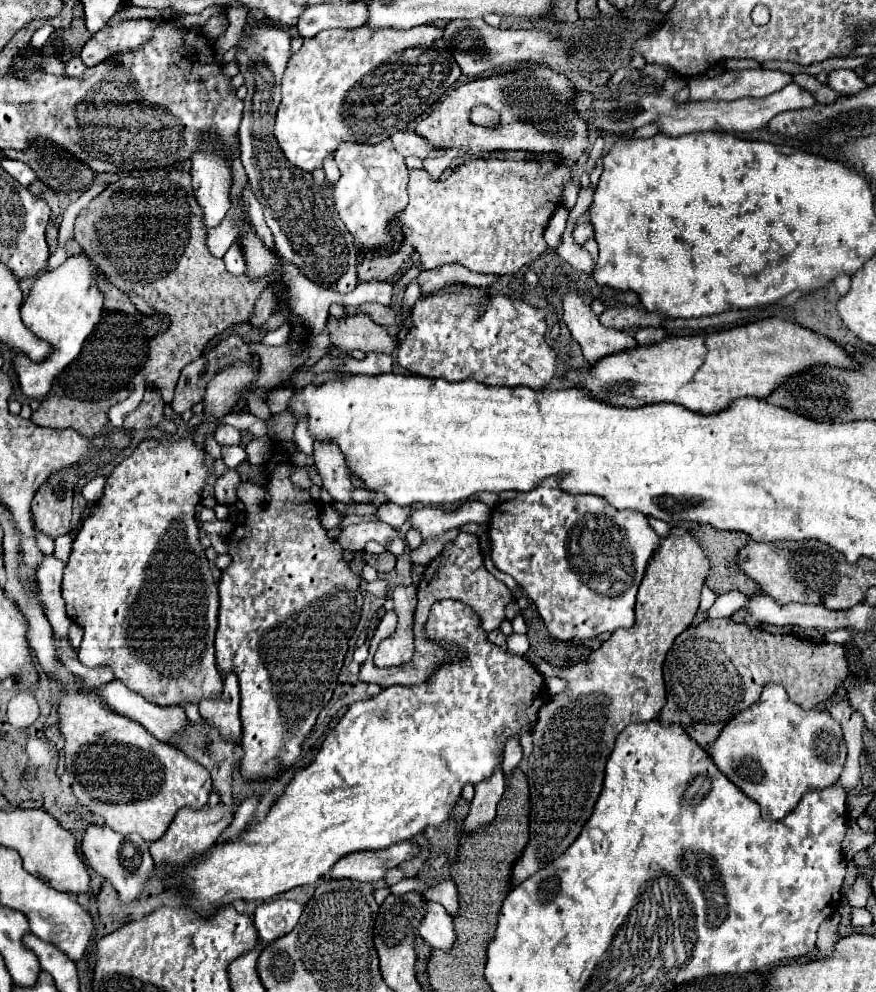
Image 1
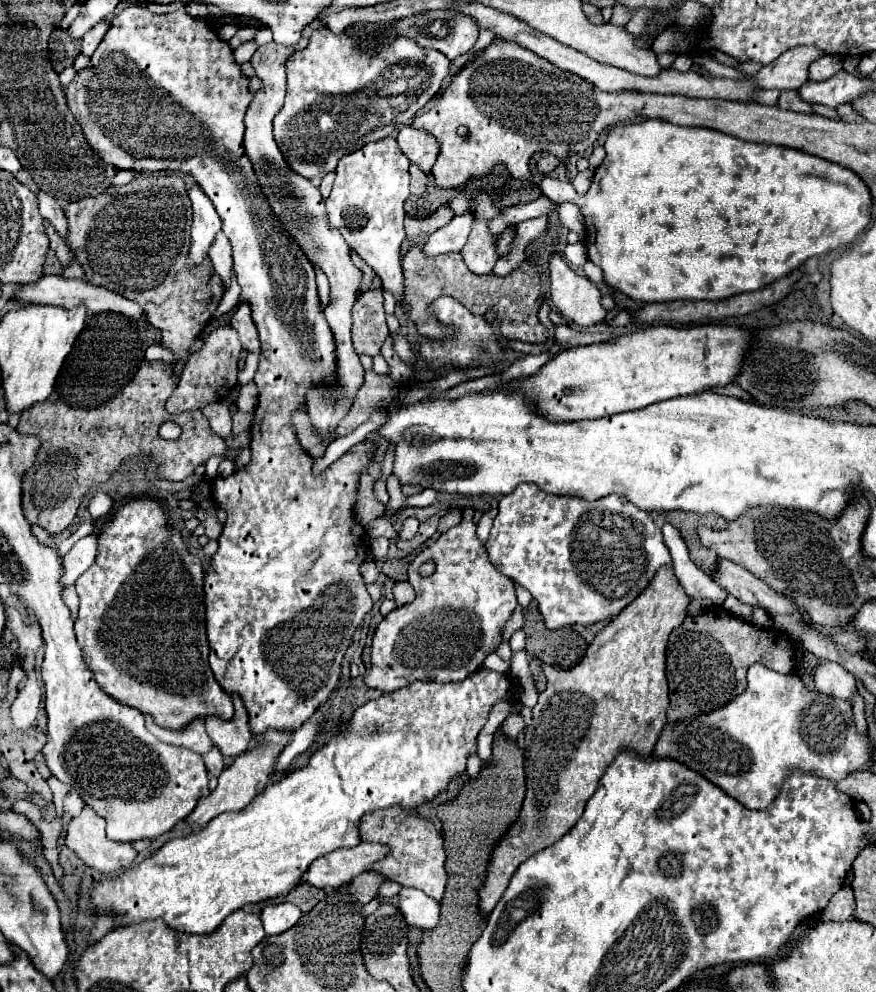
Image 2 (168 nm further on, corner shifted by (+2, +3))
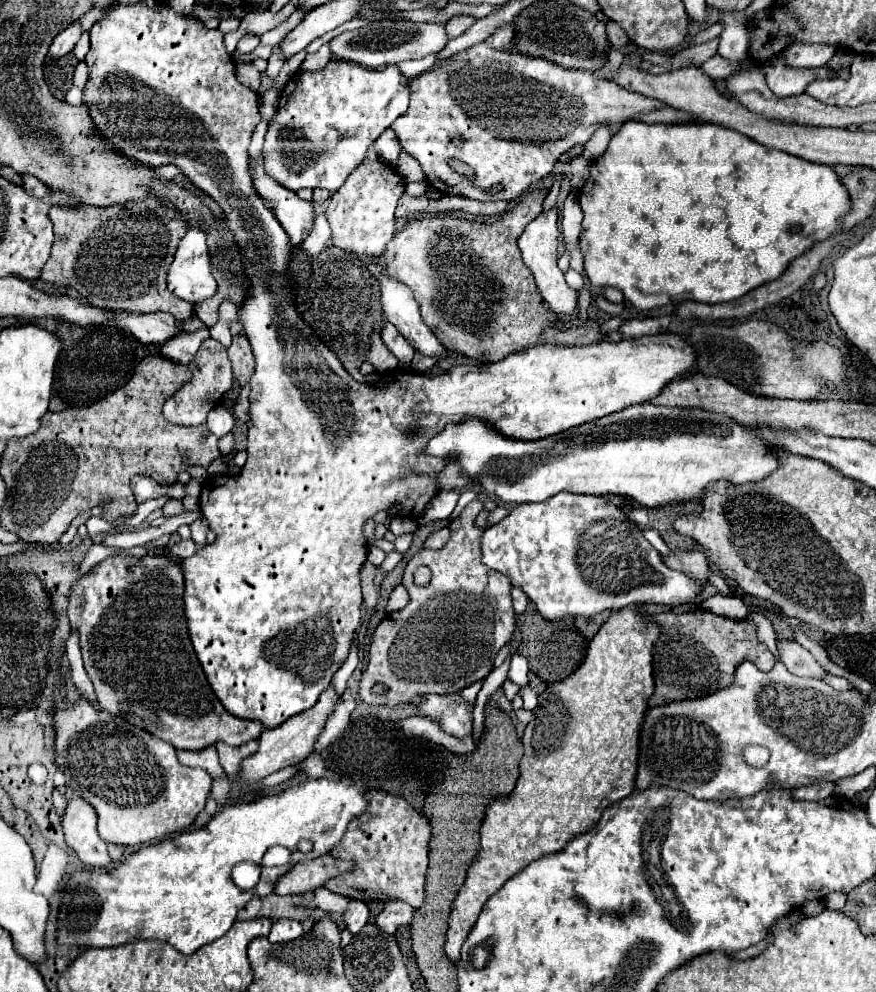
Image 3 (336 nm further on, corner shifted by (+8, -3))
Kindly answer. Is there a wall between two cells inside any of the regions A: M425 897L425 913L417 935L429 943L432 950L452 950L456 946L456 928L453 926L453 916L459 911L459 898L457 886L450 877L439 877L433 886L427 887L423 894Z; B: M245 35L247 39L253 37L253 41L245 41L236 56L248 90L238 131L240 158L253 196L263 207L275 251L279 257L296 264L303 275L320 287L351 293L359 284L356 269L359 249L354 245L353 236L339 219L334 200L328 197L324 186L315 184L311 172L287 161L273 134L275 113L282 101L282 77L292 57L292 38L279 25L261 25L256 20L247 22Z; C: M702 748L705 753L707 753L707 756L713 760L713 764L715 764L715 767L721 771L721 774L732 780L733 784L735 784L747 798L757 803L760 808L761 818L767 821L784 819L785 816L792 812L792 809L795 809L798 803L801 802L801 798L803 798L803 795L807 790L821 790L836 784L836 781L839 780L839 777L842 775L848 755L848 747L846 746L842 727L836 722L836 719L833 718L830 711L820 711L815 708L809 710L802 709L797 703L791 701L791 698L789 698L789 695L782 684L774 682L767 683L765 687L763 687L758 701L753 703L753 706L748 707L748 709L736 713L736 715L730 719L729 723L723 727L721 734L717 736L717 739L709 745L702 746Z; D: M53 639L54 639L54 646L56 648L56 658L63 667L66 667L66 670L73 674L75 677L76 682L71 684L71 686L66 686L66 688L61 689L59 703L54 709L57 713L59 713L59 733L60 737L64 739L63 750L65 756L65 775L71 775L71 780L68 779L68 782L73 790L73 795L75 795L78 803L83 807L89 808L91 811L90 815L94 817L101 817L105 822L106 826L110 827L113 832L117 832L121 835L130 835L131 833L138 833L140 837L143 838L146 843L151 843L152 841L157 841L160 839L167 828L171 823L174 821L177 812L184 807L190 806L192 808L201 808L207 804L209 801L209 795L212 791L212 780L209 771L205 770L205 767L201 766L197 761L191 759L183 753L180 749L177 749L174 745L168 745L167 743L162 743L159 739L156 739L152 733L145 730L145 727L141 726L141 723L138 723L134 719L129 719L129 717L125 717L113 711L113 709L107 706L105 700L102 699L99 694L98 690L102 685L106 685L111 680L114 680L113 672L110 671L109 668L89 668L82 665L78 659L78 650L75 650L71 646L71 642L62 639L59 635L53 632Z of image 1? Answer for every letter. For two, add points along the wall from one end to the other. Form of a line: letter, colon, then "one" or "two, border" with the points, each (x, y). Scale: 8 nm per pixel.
A: two, border (425, 899), (438, 902), (452, 916)
B: one
C: one
D: one

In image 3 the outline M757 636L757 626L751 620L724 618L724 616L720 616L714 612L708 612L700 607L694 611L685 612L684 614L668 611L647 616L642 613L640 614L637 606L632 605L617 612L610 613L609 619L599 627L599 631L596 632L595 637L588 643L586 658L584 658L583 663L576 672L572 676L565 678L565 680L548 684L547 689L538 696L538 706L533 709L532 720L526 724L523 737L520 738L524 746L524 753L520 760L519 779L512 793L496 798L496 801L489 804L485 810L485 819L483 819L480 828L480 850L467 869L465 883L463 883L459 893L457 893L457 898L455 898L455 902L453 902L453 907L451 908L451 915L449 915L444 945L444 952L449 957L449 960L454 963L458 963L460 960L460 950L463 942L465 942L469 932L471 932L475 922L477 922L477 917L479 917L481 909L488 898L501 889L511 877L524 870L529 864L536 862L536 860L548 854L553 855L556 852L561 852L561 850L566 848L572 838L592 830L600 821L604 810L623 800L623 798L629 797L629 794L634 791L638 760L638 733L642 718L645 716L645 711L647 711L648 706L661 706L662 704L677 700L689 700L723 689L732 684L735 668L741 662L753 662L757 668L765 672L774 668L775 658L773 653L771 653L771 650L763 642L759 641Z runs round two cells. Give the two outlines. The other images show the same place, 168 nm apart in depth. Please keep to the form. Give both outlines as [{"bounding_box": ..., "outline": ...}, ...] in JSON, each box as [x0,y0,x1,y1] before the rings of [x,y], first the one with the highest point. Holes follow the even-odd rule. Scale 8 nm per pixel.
[{"bounding_box":[444,605,660,963],"outline":[[[636,605],[610,613],[609,619],[599,627],[599,631],[596,632],[595,637],[588,643],[586,658],[584,658],[583,663],[576,672],[573,673],[572,676],[565,678],[565,680],[560,680],[560,682],[555,682],[554,684],[548,684],[547,689],[538,696],[538,706],[533,709],[532,720],[526,724],[523,737],[520,738],[521,743],[523,743],[524,746],[524,753],[520,760],[519,779],[517,780],[512,793],[496,798],[496,801],[489,804],[488,808],[486,808],[485,819],[483,819],[480,828],[480,850],[467,869],[465,883],[463,883],[459,893],[457,893],[457,898],[455,898],[455,902],[453,902],[453,907],[451,908],[444,952],[452,962],[458,963],[460,960],[460,950],[463,946],[463,942],[465,942],[469,932],[471,932],[475,922],[477,922],[477,917],[479,917],[481,909],[488,898],[501,889],[511,877],[518,874],[518,872],[521,872],[521,870],[524,870],[529,864],[536,862],[536,860],[548,854],[553,855],[556,854],[556,852],[561,852],[561,850],[566,848],[568,842],[570,842],[572,838],[592,830],[600,821],[604,810],[620,800],[623,800],[623,798],[629,797],[629,794],[634,791],[638,760],[638,733],[642,718],[645,716],[645,711],[647,711],[648,698],[654,691],[652,647],[655,640],[657,640],[659,633],[660,627],[656,622],[651,621],[649,616],[642,613],[640,614]]]},{"bounding_box":[648,607,774,706],"outline":[[[700,607],[684,614],[668,611],[649,618],[660,627],[660,633],[652,647],[654,691],[648,706],[689,700],[723,689],[732,684],[735,668],[741,662],[753,662],[765,672],[774,668],[773,653],[759,641],[757,626],[751,620],[724,618]]]}]

